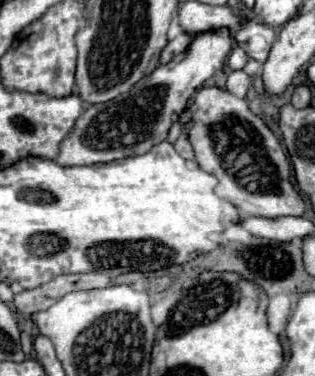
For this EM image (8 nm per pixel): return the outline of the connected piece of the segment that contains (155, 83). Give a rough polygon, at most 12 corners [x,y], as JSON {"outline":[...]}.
{"outline":[[227,30],[197,34],[131,92],[91,104],[57,164],[149,152],[221,70]]}

